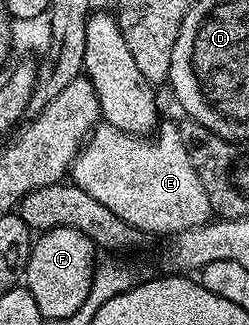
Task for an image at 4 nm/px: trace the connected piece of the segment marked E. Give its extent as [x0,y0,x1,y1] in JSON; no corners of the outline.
[72,120,211,235]

